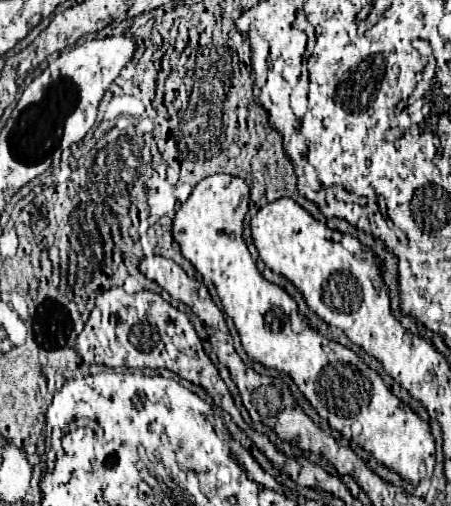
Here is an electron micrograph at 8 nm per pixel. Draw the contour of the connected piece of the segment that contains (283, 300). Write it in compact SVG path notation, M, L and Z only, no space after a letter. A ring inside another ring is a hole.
M211 175L197 183L191 197L185 203L181 203L173 219L173 237L181 245L183 257L189 259L201 275L213 281L225 313L233 319L241 335L241 343L247 355L265 367L273 367L277 371L291 375L299 391L309 399L315 411L329 421L333 429L353 439L357 445L369 451L379 463L397 471L405 481L419 483L423 477L431 477L435 467L435 437L431 433L429 423L423 421L399 397L395 397L389 391L389 387L383 383L379 373L369 369L367 363L355 351L351 351L349 347L337 341L325 339L317 329L313 329L309 321L299 315L293 297L283 287L267 281L259 273L243 239L243 219L247 211L249 211L249 185L239 177Z

